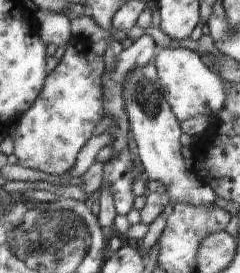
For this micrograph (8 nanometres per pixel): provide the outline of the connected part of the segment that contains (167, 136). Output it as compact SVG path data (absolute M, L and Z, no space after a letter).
M148 63L147 66L129 74L123 87L127 118L138 148L138 157L140 157L146 175L148 175L148 181L162 181L166 186L165 192L169 200L164 206L164 215L168 217L178 202L190 204L195 208L211 208L214 206L217 198L214 190L208 184L205 184L198 175L188 175L188 171L184 169L184 159L180 155L180 149L182 149L180 147L180 137L182 137L180 123L178 123L163 92L159 89L155 65Z

